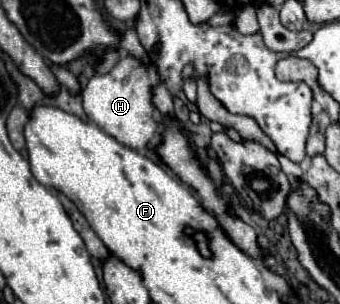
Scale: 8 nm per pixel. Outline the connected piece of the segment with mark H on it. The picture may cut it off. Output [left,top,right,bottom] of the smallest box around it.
[81,57,159,151]

